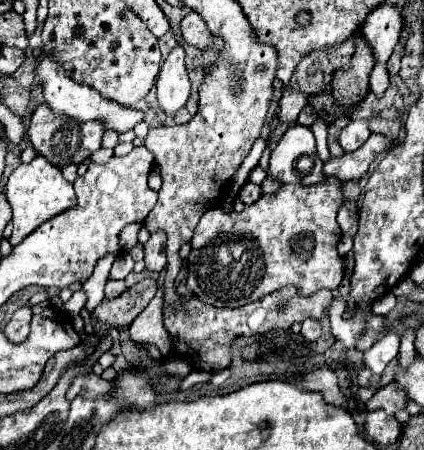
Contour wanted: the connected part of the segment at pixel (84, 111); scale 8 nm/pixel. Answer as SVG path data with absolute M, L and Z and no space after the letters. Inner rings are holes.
M41 58L35 62L35 68L33 68L35 76L39 78L39 84L43 88L43 98L45 98L45 104L51 108L51 112L55 116L71 116L75 120L103 120L107 128L111 130L117 130L117 132L127 132L131 130L137 122L143 120L143 112L137 112L137 110L131 110L131 108L125 108L117 102L111 102L107 98L103 98L97 90L89 88L89 86L83 86L83 84L77 84L73 82L69 76L65 76L63 68L57 66L53 60L49 58Z

